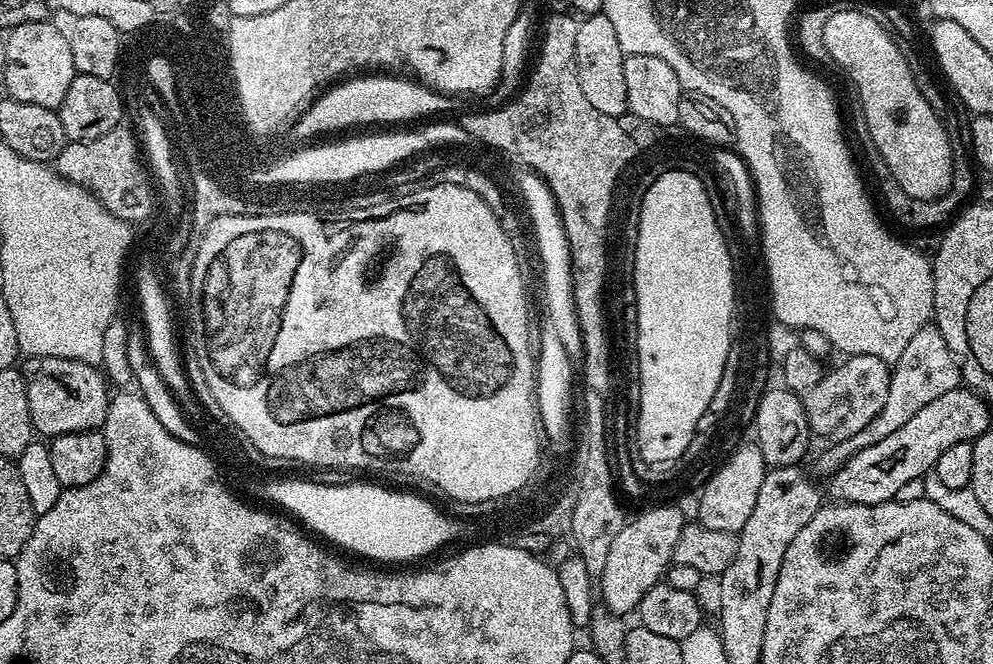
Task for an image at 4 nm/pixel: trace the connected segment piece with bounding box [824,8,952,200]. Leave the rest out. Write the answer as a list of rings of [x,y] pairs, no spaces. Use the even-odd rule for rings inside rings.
[[[848,8],[845,12],[840,12],[840,10],[833,11],[829,21],[825,24],[824,36],[826,50],[829,51],[831,63],[835,66],[837,64],[852,79],[852,84],[856,87],[857,94],[860,95],[860,108],[864,111],[864,124],[868,127],[868,136],[876,143],[876,148],[880,151],[880,156],[884,159],[885,166],[892,171],[891,179],[903,192],[910,194],[914,198],[918,198],[919,200],[935,200],[937,196],[940,196],[952,185],[952,154],[951,144],[948,141],[948,132],[945,128],[945,123],[935,116],[930,102],[922,96],[922,92],[915,85],[914,74],[911,73],[910,66],[907,65],[906,58],[898,50],[898,46],[892,41],[892,33],[884,30],[873,17],[868,17],[864,11],[856,10],[855,12],[854,9]]]

